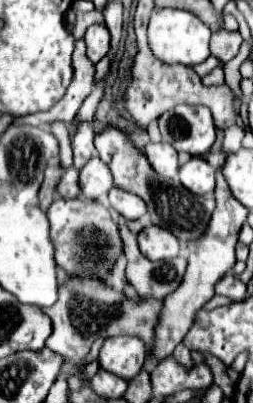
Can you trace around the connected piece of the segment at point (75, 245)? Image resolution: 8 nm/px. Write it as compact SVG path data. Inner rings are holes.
M56 199L46 215L50 221L50 239L54 245L56 263L68 275L106 279L106 273L122 255L122 239L108 207L90 199Z

